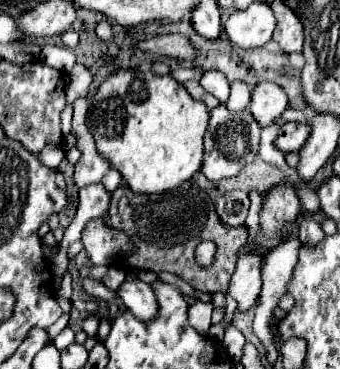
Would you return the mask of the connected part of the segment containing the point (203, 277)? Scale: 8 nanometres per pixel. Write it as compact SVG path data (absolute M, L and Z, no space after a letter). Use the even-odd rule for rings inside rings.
M184 185L174 189L172 193L162 195L136 195L132 191L124 191L122 199L118 201L118 215L120 227L128 231L130 239L136 239L134 251L136 255L128 259L128 267L136 271L170 271L188 281L194 291L198 293L226 293L228 283L236 265L236 253L248 239L248 229L242 227L228 227L224 225L218 215L212 199L206 191L196 185ZM198 223L198 231L196 231ZM200 241L214 241L218 245L216 261L210 269L200 269L194 261L194 249Z

